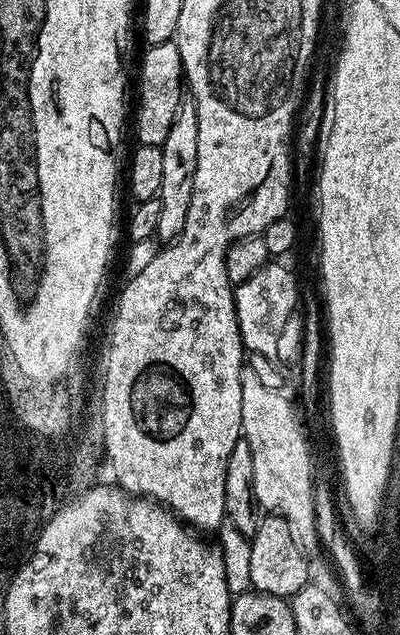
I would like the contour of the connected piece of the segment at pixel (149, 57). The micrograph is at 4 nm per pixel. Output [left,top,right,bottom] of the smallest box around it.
[132,42,184,147]

